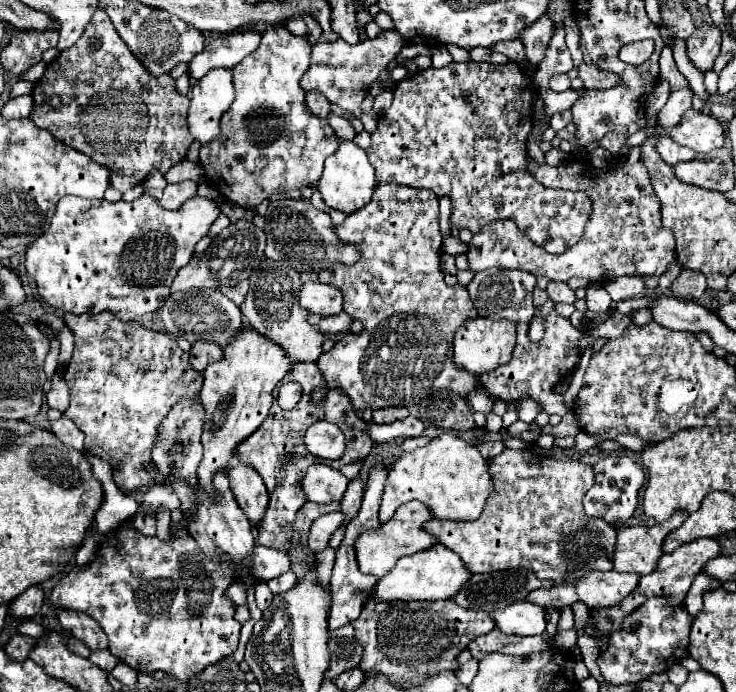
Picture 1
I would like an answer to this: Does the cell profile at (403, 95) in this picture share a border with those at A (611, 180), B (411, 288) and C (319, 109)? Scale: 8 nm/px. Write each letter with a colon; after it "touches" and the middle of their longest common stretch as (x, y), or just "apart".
A: touches (527, 235)
B: touches (411, 186)
C: apart

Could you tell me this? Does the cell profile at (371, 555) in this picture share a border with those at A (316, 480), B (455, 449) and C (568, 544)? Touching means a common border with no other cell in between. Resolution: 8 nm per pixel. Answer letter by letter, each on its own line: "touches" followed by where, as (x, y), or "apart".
A: apart
B: touches (409, 501)
C: touches (426, 531)

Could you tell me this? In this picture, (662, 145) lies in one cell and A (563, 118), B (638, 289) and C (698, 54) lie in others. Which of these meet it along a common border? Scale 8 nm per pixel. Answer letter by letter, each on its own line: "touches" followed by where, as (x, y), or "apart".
A: apart
B: apart
C: apart

